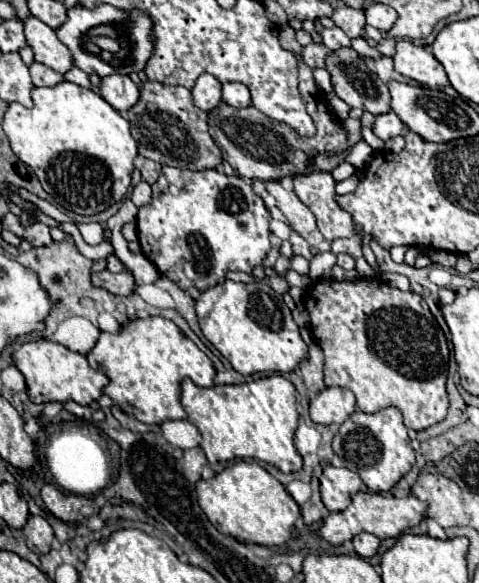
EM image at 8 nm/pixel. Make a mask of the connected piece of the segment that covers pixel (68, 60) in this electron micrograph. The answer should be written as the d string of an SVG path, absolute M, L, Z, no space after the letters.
M28 17L24 19L24 33L26 33L28 45L34 49L38 63L48 65L60 75L68 73L74 67L70 49L56 37L54 29L44 25L36 17Z

